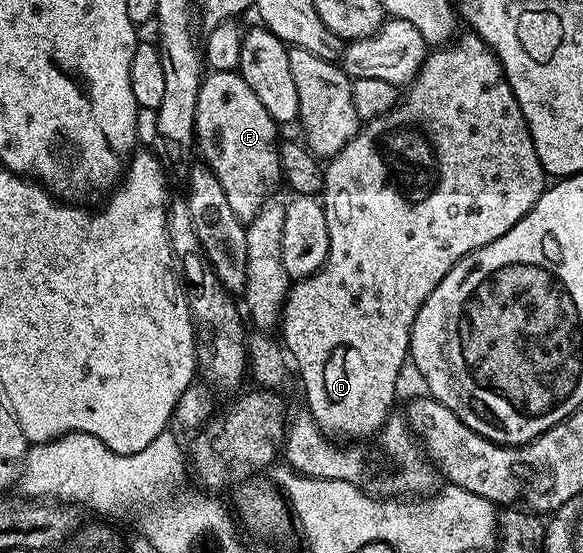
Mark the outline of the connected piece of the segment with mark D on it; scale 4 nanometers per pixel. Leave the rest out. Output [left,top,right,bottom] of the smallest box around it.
[278,31,546,439]

